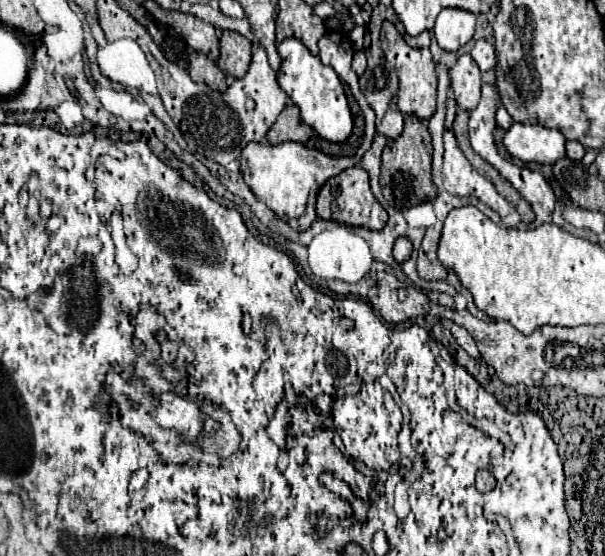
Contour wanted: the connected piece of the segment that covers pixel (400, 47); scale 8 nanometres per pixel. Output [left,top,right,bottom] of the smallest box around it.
[382,21,438,119]

